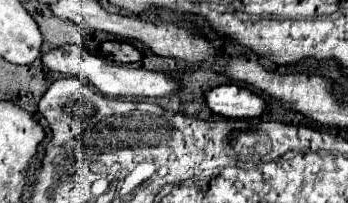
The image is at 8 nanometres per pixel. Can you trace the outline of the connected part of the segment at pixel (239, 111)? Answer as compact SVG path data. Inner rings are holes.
M220 85L206 93L208 107L214 113L232 119L254 119L268 111L268 103L248 87L240 85Z

